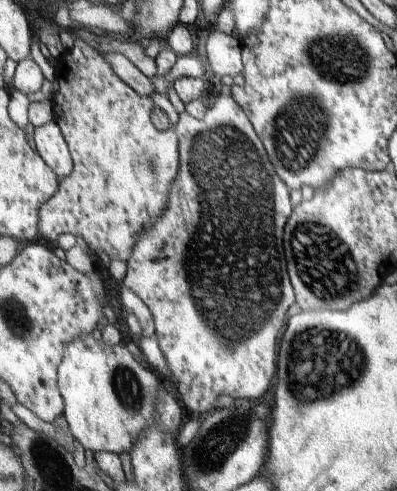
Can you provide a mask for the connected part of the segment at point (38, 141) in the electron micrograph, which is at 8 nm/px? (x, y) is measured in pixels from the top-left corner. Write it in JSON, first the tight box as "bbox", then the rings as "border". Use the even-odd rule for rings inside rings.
{"bbox":[32,119,74,179],"border":[[[55,119],[40,127],[34,126],[32,138],[38,155],[60,179],[74,171],[74,160],[68,142]]]}

